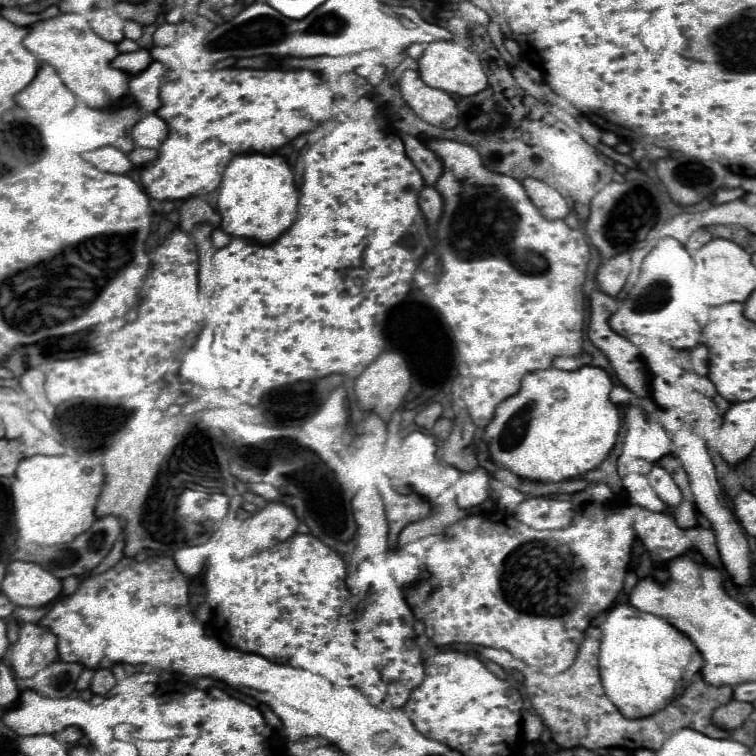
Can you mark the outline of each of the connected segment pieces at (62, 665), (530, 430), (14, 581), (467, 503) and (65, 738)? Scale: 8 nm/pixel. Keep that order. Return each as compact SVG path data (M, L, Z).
M53 661L47 669L39 671L31 679L21 679L21 689L33 689L45 697L71 697L75 693L75 683L85 667L81 663L67 663L67 661Z
M583 365L575 371L561 371L551 367L527 373L521 381L519 393L505 399L497 407L493 421L483 433L483 441L489 445L491 459L497 465L507 467L517 477L531 481L565 481L595 469L613 449L621 429L619 407L609 401L611 389L611 375L605 369L593 365Z
M13 561L7 567L1 591L7 593L15 605L43 607L59 597L61 579L45 571L39 563Z
M477 467L475 471L469 471L469 473L461 473L455 485L457 505L461 509L471 509L481 505L485 499L489 499L489 491L491 491L489 481L491 481L491 475L483 467Z
M67 727L67 729L61 731L59 739L61 739L63 743L67 743L67 745L75 745L75 743L81 739L81 731L79 731L77 727Z

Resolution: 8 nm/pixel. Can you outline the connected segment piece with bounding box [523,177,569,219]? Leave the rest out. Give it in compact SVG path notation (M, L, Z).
M527 177L527 179L523 179L523 187L525 187L529 199L533 201L533 205L543 213L545 219L565 219L565 215L569 213L567 201L551 185L547 185L539 179Z

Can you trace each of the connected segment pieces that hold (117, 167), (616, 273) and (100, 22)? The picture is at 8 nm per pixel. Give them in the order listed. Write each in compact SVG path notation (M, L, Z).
M101 147L97 151L87 153L85 157L99 171L107 171L107 173L129 173L133 169L133 163L129 161L129 157L123 151L115 149L115 147Z
M619 253L619 255L607 259L605 263L601 263L601 267L597 269L595 281L599 283L603 293L615 297L621 291L621 287L625 285L629 271L631 271L629 253Z
M99 9L99 15L91 21L91 29L111 43L121 43L125 21L113 9Z

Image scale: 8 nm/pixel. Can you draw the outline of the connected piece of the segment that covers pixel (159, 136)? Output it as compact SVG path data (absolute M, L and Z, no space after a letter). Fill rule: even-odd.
M155 113L145 115L135 127L133 127L133 143L135 147L149 147L149 149L159 149L159 145L167 139L167 125L161 117Z

